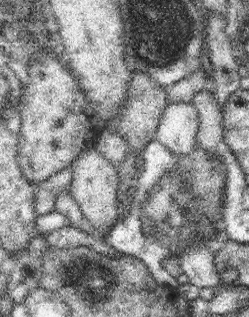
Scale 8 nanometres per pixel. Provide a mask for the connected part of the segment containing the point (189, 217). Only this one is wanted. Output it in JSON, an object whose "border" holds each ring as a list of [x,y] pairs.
{"border":[[[156,139],[148,143],[140,157],[142,173],[136,181],[134,191],[136,199],[132,199],[130,203],[128,217],[124,217],[118,227],[112,227],[106,239],[102,241],[116,249],[118,253],[142,261],[150,271],[152,281],[176,291],[180,287],[178,281],[170,277],[160,263],[166,261],[172,253],[178,255],[190,249],[192,245],[210,245],[216,239],[218,233],[216,227],[224,227],[222,223],[222,205],[226,191],[224,163],[222,157],[218,157],[218,151],[216,155],[208,155],[198,145],[186,157],[176,157]]]}

